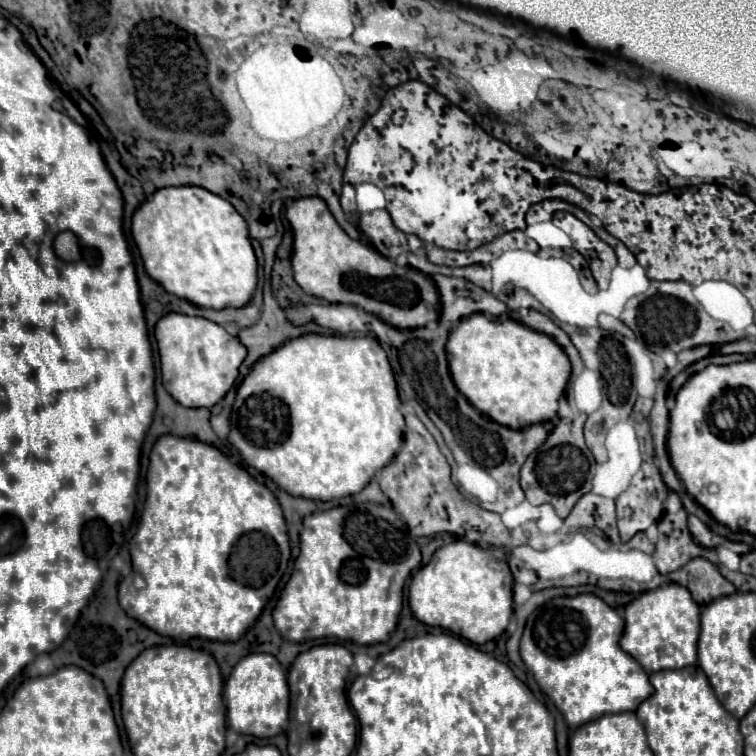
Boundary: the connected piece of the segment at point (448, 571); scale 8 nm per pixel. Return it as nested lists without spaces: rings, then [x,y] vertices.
[[[455,538],[434,551],[428,565],[420,567],[408,587],[408,603],[414,617],[430,627],[448,629],[472,643],[498,637],[512,615],[512,575],[504,559],[494,559],[476,543]]]

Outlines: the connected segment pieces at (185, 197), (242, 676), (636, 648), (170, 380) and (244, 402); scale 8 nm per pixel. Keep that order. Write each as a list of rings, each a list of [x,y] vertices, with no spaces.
[[[182,185],[158,189],[150,199],[146,199],[132,217],[132,237],[144,259],[146,273],[158,281],[168,293],[196,303],[198,307],[242,307],[252,299],[256,289],[256,257],[250,245],[250,235],[242,215],[220,195],[210,193],[204,187]]]
[[[250,653],[242,657],[232,669],[226,687],[224,699],[228,707],[228,723],[244,735],[254,737],[272,737],[286,729],[288,725],[288,683],[286,671],[274,655],[268,653]]]
[[[668,583],[656,591],[644,591],[624,607],[624,633],[620,647],[630,653],[646,673],[660,669],[682,669],[696,661],[696,639],[700,631],[700,605],[686,587]]]
[[[168,313],[156,323],[162,379],[166,391],[184,407],[212,407],[238,377],[238,367],[246,357],[246,347],[222,325],[204,317]]]
[[[306,333],[306,335],[284,341],[280,347],[276,347],[272,353],[260,357],[252,365],[252,369],[248,371],[248,375],[242,379],[242,383],[236,389],[236,399],[234,399],[232,413],[230,413],[230,427],[232,429],[230,429],[228,439],[240,451],[244,463],[248,463],[250,467],[268,475],[272,481],[276,481],[290,495],[306,497],[306,499],[314,499],[314,501],[330,501],[330,499],[340,499],[340,497],[360,493],[364,489],[364,485],[372,479],[372,475],[378,469],[382,469],[386,463],[390,463],[390,459],[396,455],[396,451],[402,445],[404,417],[400,413],[400,399],[398,399],[396,381],[394,381],[388,357],[376,339],[372,339],[372,337],[348,339],[348,337],[338,337],[338,335]]]

